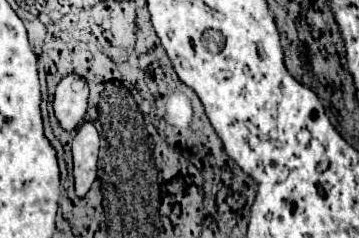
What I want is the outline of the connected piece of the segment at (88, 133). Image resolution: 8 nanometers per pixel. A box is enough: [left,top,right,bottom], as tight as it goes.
[72,122,98,196]

